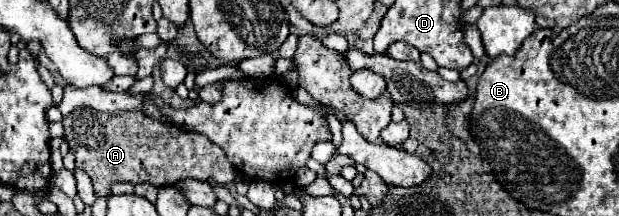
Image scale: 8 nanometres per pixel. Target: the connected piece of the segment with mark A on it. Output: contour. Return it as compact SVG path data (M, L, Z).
M77 108L63 118L63 128L69 150L75 154L75 164L91 178L97 196L107 196L107 188L113 182L151 182L159 188L185 178L225 184L237 176L225 152L209 138L183 130L169 130L159 136L157 128L161 124L141 112L109 114L93 108Z

